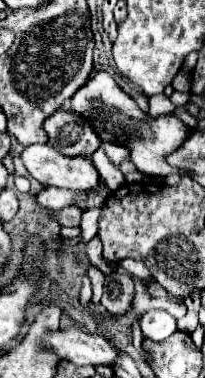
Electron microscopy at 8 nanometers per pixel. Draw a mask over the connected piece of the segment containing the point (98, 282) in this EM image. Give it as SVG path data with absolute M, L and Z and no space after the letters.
M88 266L86 274L88 274L90 282L92 282L92 292L94 292L92 304L98 306L100 304L100 298L102 298L102 288L104 288L104 274L96 266Z

